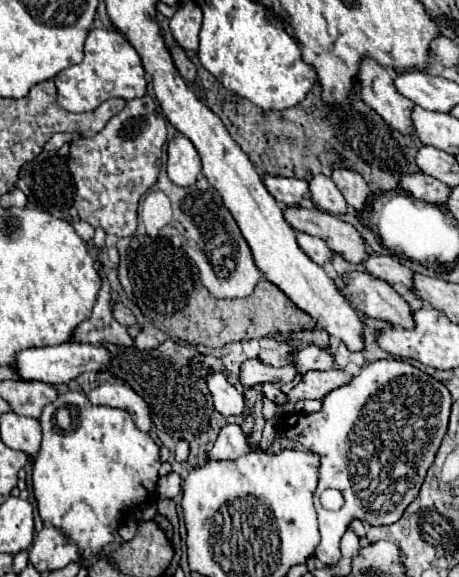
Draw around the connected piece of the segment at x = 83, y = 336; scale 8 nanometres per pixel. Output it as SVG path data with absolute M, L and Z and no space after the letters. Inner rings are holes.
M99 272L101 277L101 289L97 295L97 303L93 307L91 317L81 321L77 329L73 331L71 341L77 343L89 343L89 345L101 345L101 343L117 343L117 345L133 345L133 339L129 337L127 329L121 327L109 309L110 283L107 277Z

